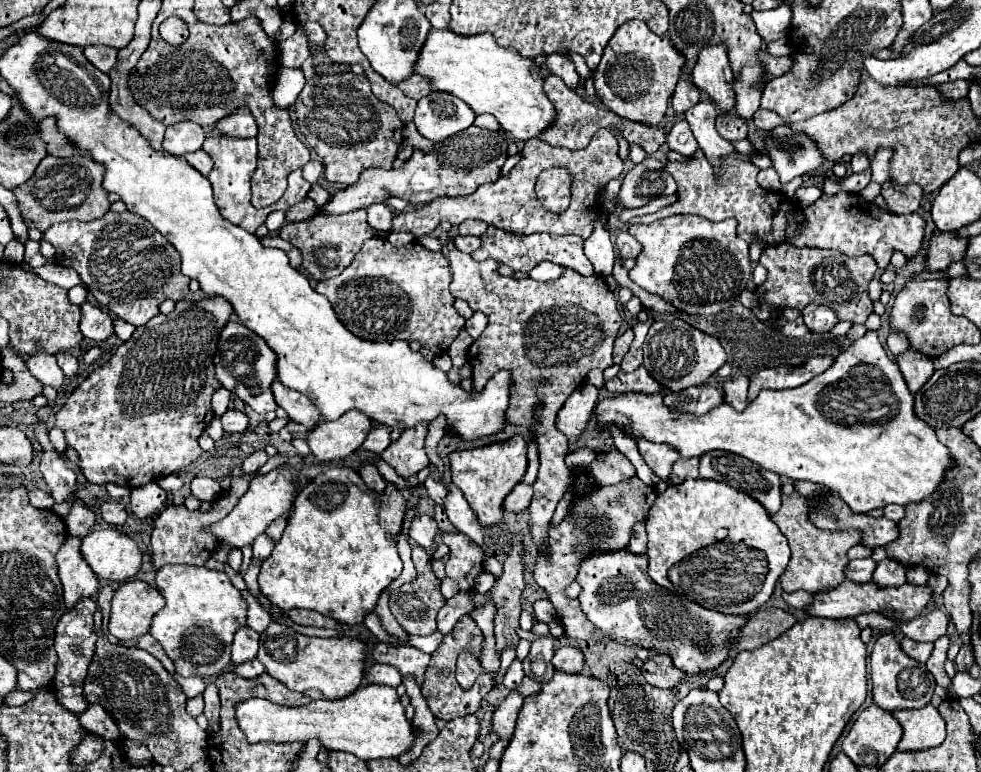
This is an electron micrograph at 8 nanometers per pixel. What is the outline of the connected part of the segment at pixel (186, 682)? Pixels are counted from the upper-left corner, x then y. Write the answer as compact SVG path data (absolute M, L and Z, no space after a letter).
M174 674L174 678L176 678L176 682L182 686L182 690L184 690L184 694L186 694L188 698L194 698L194 696L202 694L202 692L204 692L204 688L206 688L206 684L204 684L204 680L202 680L200 676L182 678L182 676Z

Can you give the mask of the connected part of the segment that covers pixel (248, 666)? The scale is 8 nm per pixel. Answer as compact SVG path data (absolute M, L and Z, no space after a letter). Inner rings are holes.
M260 660L246 662L244 666L234 666L232 670L234 670L238 676L242 676L242 678L256 678L256 676L260 676L260 674L266 672L266 668L264 668L264 664L262 664Z

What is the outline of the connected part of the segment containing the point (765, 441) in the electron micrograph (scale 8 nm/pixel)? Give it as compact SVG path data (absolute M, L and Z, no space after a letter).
M866 332L844 354L840 354L824 374L812 378L812 382L792 390L762 390L744 412L736 412L730 404L722 404L702 416L674 414L674 410L662 402L660 394L632 392L598 400L594 414L598 434L606 432L614 424L634 440L644 438L648 442L672 446L684 460L694 456L700 458L712 450L740 454L778 476L822 484L830 492L838 494L850 510L858 514L868 514L870 510L884 508L888 504L906 506L910 502L924 500L936 490L940 478L944 478L954 464L948 458L946 446L938 442L936 432L916 418L914 396L910 394L898 366L886 356L876 332Z

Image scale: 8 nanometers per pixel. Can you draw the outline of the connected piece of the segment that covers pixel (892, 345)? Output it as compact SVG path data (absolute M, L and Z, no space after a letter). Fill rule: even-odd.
M892 332L888 336L888 348L894 352L894 354L900 354L904 350L910 348L910 342L908 342L908 336L906 332Z

